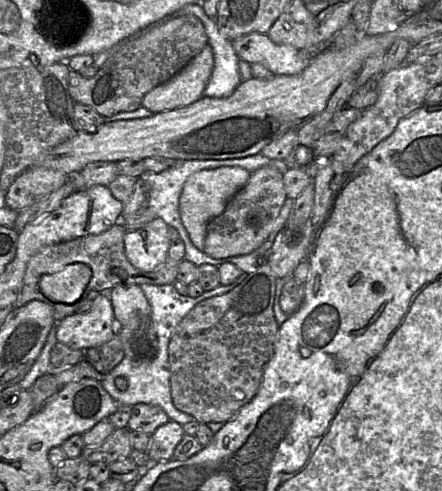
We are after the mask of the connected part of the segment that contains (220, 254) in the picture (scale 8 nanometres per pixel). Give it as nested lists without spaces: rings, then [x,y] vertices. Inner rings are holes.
[[[272,166],[251,172],[247,183],[227,202],[224,211],[209,221],[203,251],[213,258],[226,258],[251,253],[261,246],[287,199],[283,176]]]

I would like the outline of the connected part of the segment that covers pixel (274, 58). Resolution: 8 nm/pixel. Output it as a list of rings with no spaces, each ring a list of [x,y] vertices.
[[[251,32],[232,41],[239,59],[260,63],[274,75],[296,75],[311,62],[304,51],[273,42],[267,33]]]

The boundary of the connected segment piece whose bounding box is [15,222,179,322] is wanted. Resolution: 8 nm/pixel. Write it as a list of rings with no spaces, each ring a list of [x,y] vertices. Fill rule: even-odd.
[[[118,222],[100,234],[89,234],[77,237],[75,239],[46,246],[38,251],[27,264],[22,289],[15,307],[25,305],[32,300],[40,300],[52,306],[54,319],[60,322],[66,316],[76,312],[78,307],[92,291],[108,292],[114,286],[120,284],[173,284],[176,281],[179,262],[168,257],[165,263],[156,270],[150,272],[135,267],[125,254],[124,235],[126,231],[124,225]],[[78,262],[88,265],[91,269],[91,278],[81,297],[70,304],[51,302],[47,299],[40,289],[41,277],[44,274],[58,272],[65,266]]]

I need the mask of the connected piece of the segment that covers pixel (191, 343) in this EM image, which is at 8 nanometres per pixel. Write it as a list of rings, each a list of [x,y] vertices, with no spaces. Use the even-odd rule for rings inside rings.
[[[266,261],[255,272],[248,274],[246,278],[232,290],[225,294],[214,296],[199,302],[184,318],[182,318],[172,335],[168,348],[171,398],[177,409],[192,415],[199,423],[225,423],[233,418],[235,414],[255,396],[260,386],[264,369],[274,353],[275,342],[277,340],[279,326],[276,322],[273,311],[277,280],[277,277]]]

